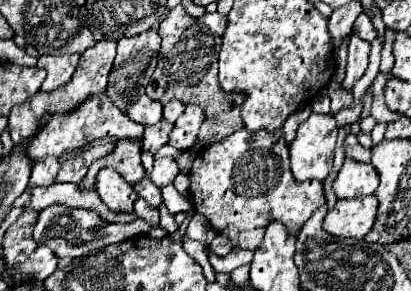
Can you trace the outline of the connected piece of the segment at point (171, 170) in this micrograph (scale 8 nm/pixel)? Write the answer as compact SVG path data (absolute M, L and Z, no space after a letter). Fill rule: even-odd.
M158 157L158 159L154 161L154 169L152 169L150 177L152 177L152 181L154 181L158 187L162 187L162 185L172 183L178 173L180 173L180 169L178 169L176 159L172 159L172 157Z

